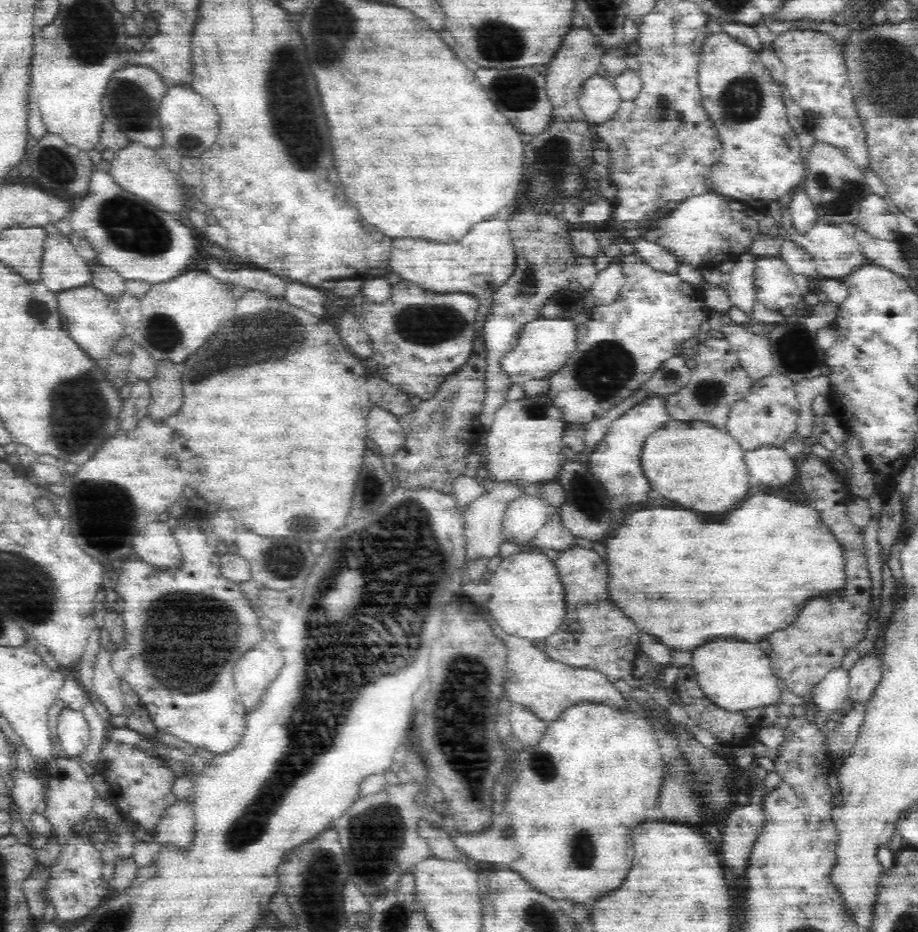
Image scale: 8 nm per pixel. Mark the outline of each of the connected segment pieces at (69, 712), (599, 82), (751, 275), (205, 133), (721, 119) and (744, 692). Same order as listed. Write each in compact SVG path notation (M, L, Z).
M64 706L57 717L57 734L66 756L74 759L85 754L90 740L90 728L82 709Z
M595 73L580 86L577 101L587 120L594 124L611 119L621 98L612 81Z
M750 251L740 253L729 272L731 281L727 283L727 294L731 302L749 314L754 314L755 310L755 272L759 258Z
M169 82L158 104L158 118L165 143L184 159L197 157L216 140L218 111L210 100L202 98L188 83Z
M726 31L710 34L705 38L698 65L698 88L700 106L718 134L722 152L714 164L710 164L709 178L715 192L732 197L734 200L758 200L768 205L794 186L804 182L805 172L802 150L796 132L788 124L786 105L780 85L766 71L761 55L748 48Z
M712 640L692 654L700 688L712 702L730 711L745 711L754 707L776 704L781 690L777 673L768 653L756 642Z

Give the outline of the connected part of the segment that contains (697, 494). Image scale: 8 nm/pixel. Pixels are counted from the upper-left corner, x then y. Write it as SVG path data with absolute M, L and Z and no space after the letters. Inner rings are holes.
M706 424L654 430L644 439L639 459L650 488L660 496L696 512L726 512L736 508L748 492L744 454L733 436Z

